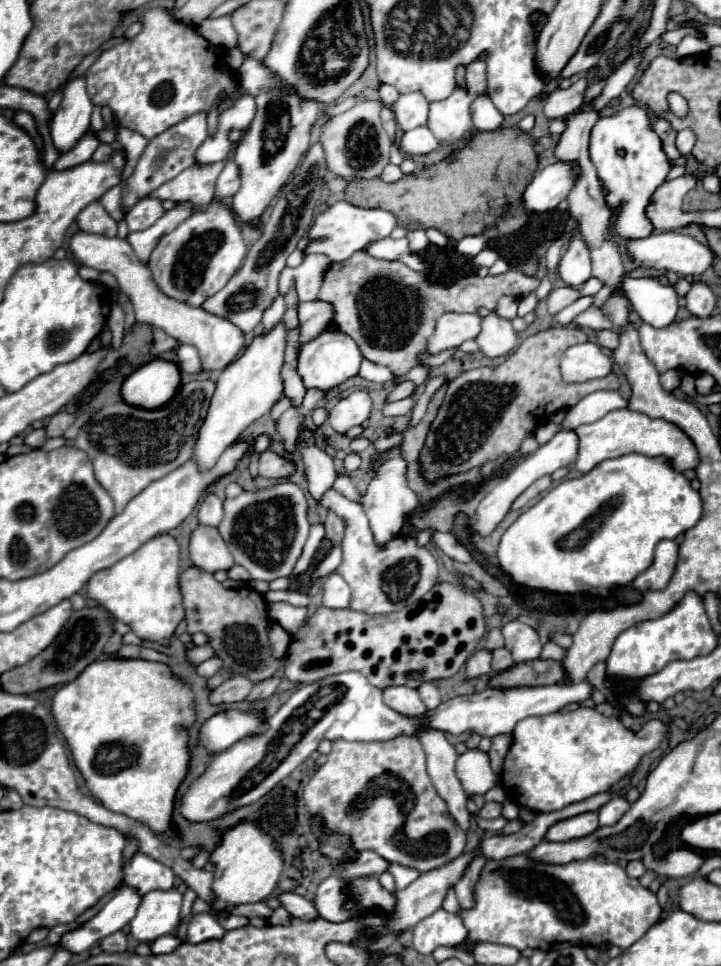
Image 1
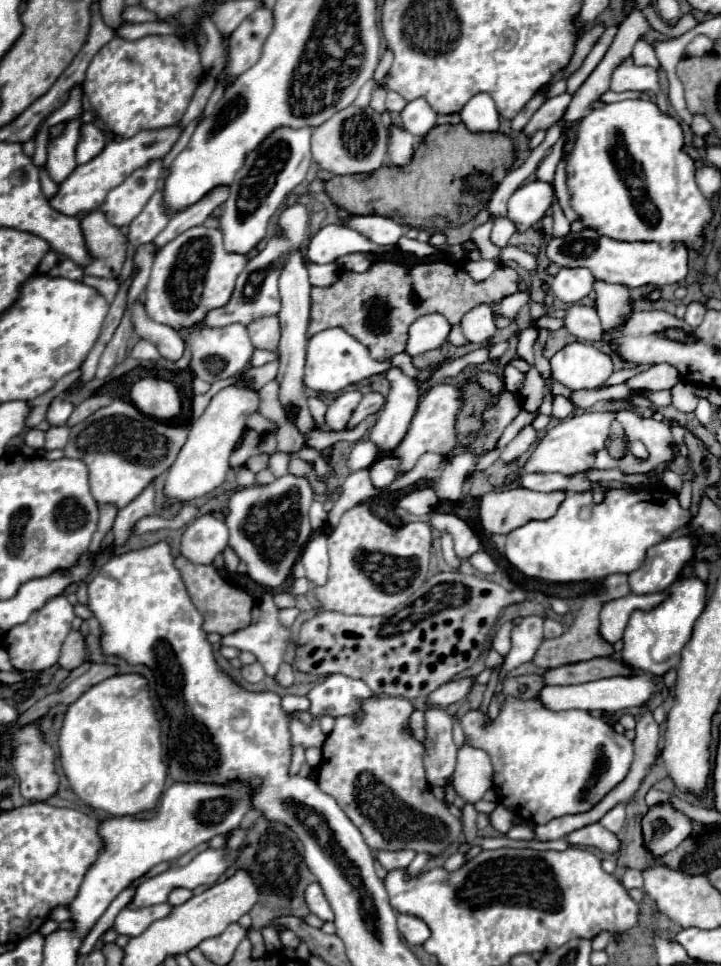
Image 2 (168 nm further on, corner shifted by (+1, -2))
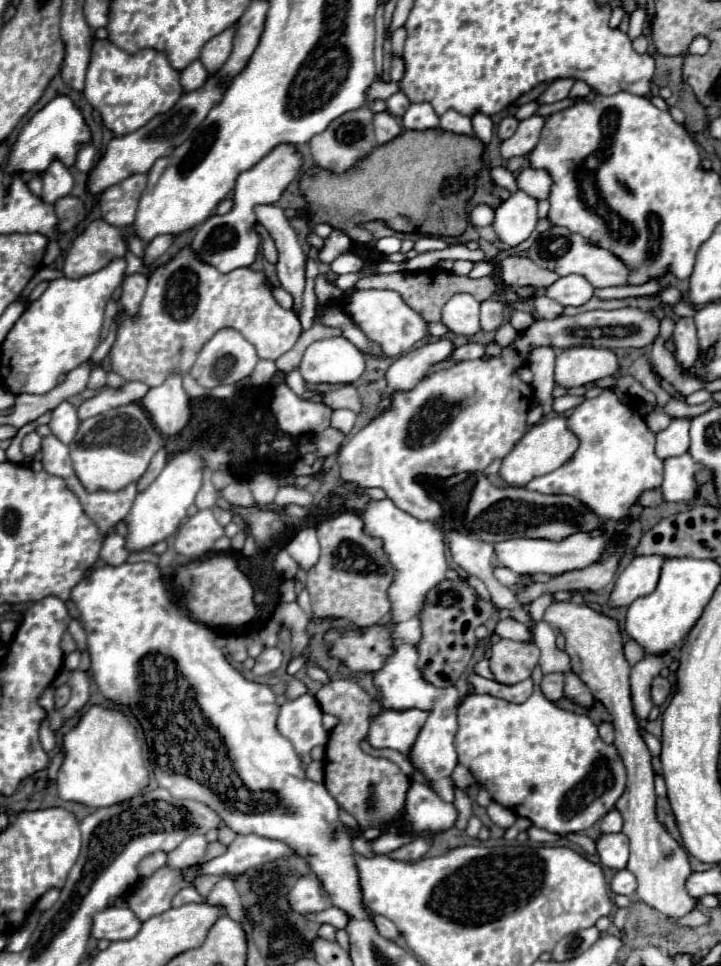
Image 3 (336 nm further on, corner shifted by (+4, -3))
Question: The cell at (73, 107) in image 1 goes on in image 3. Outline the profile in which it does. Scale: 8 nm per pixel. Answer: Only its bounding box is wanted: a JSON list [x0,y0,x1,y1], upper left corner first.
[42,162,74,204]

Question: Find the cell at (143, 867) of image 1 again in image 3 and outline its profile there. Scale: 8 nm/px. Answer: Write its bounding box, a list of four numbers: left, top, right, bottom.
[172,888,204,908]

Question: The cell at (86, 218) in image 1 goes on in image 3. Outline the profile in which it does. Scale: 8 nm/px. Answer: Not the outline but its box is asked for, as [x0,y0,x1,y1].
[62,220,126,278]

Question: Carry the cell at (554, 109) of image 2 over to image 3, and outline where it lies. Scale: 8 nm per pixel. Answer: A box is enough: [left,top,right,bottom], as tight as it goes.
[500,116,544,160]

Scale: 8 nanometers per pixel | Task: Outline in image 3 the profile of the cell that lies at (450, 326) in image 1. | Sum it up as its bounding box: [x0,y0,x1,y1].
[344,288,426,356]

